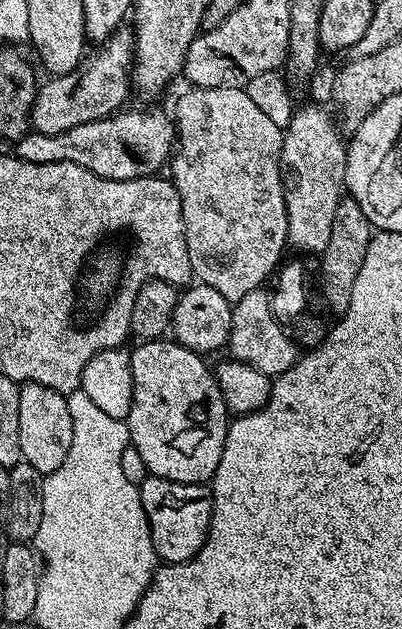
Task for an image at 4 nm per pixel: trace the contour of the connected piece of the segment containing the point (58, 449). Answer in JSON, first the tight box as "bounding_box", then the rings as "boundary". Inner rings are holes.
{"bounding_box":[18,383,74,475],"boundary":[[[24,383],[18,399],[18,440],[22,443],[22,458],[41,475],[53,473],[66,459],[74,439],[74,423],[70,419],[67,396],[48,386]]]}

